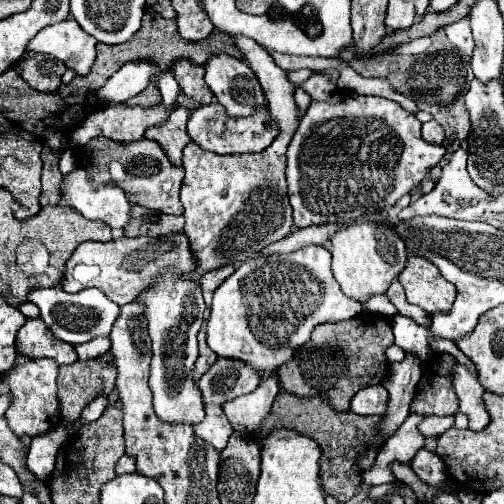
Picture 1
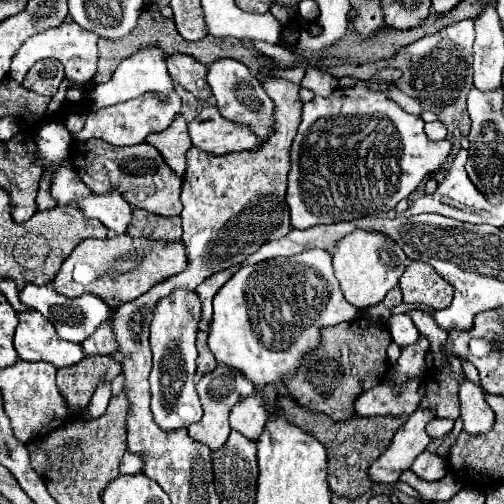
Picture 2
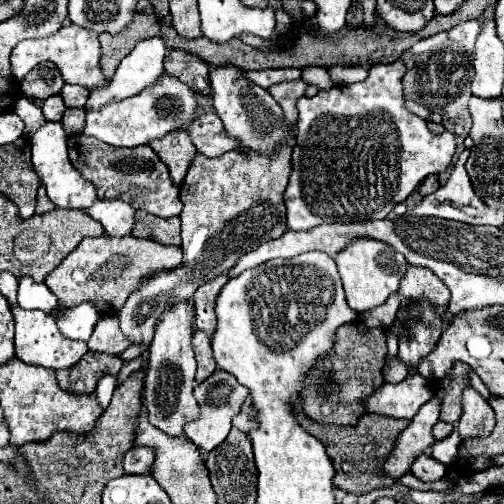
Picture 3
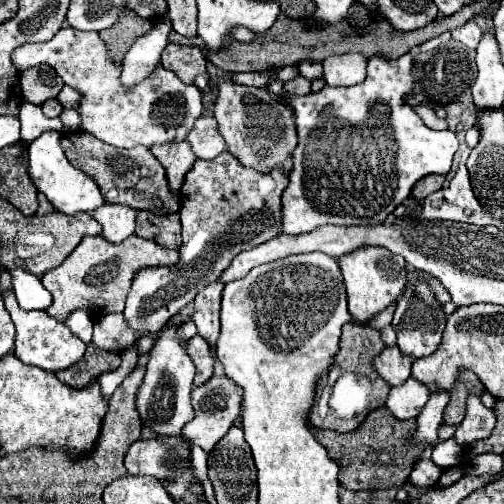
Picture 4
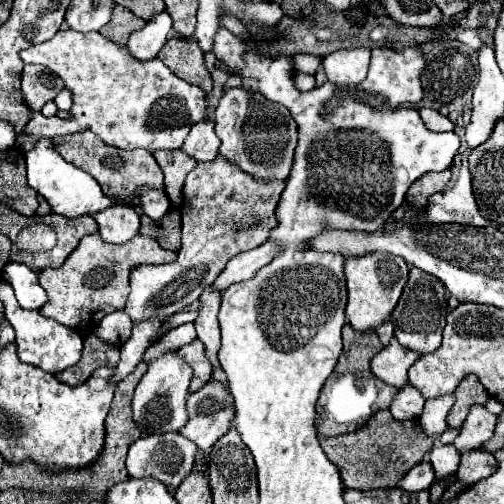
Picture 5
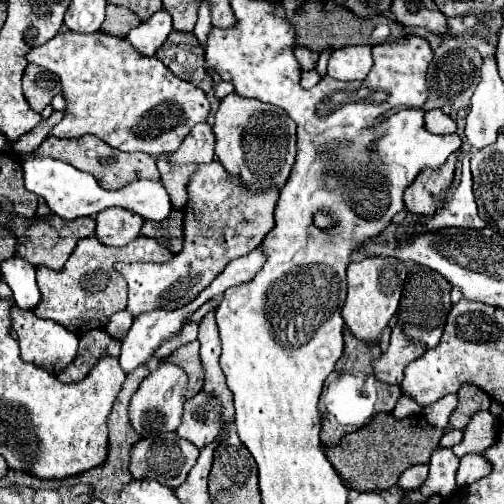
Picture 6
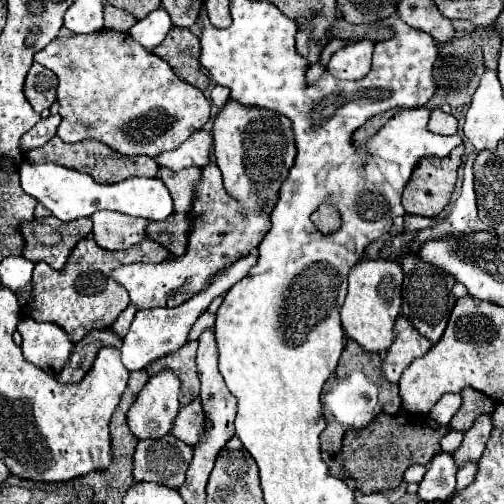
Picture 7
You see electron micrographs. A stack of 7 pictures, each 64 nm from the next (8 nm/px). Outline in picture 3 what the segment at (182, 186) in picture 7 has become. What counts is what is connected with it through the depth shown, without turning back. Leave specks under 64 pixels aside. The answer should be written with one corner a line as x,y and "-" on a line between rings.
170,132
168,136
164,136
164,140
156,140
150,146
160,156
160,160
168,166
172,182
180,186
192,158
196,156
196,148
188,140
188,132

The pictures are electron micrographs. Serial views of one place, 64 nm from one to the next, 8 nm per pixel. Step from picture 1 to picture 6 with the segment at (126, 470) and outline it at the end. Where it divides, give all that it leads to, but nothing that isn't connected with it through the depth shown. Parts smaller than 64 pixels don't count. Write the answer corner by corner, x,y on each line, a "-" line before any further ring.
166,432
164,434
164,442
158,444
154,442
152,438
142,438
138,444
132,446
132,458
130,458
130,472
136,480
144,480
144,478
152,478
152,480
158,480
160,484
168,486
168,488
178,488
192,464
196,464
196,456
198,456
198,448
194,444
190,444
188,440
182,440
180,436
176,436
176,432

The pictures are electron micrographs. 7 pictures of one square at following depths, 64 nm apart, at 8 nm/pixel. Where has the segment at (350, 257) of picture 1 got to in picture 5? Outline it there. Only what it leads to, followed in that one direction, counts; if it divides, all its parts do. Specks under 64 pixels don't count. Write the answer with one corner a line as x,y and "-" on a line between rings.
374,252
360,258
348,258
344,264
344,272
348,280
348,304
346,304
348,324
358,332
376,330
380,324
386,322
386,318
392,314
392,310
398,304
402,288
408,280
406,262
392,254

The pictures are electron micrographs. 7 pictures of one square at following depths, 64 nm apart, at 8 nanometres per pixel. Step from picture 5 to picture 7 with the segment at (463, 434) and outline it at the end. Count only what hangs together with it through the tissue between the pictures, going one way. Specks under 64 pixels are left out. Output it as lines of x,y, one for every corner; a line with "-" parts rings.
480,416
474,424
474,428
470,428
468,432
464,432
464,442
462,446
452,454
458,468
462,468
466,462
478,462
484,448
486,448
486,440
488,440
488,434
492,430
492,420
490,416

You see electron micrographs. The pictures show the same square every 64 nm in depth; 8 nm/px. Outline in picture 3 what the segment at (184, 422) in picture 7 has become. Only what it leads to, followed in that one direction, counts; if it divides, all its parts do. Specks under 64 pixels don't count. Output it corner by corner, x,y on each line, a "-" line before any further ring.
218,370
218,372
214,372
208,380
200,382
200,384
194,388
194,396
196,396
196,402
198,402
198,406
200,406
200,416
184,426
184,434
186,434
202,452
210,452
210,450
214,450
218,444
222,444
224,438
228,436
232,418
236,416
236,412
242,410
244,402
248,400
248,390
246,390
238,380
234,380
234,376
228,376
228,372

